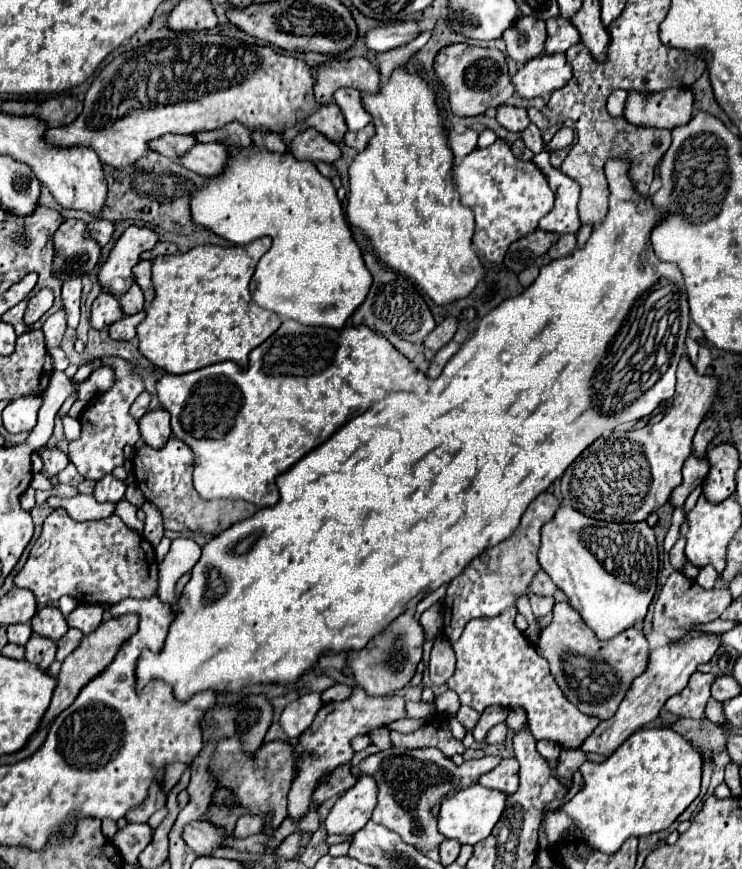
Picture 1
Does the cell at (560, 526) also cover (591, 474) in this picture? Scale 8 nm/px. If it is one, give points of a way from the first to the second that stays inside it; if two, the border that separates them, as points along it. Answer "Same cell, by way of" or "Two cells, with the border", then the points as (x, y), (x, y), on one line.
Two cells, with the border (562, 506), (573, 507), (579, 513), (601, 521), (634, 523), (647, 520)

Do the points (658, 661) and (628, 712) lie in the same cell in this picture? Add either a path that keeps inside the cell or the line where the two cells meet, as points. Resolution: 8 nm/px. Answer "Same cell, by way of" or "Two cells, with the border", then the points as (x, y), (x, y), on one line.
Same cell, by way of (635, 701)

